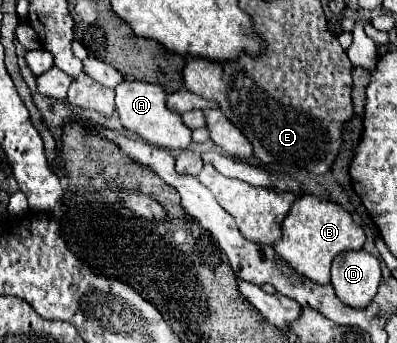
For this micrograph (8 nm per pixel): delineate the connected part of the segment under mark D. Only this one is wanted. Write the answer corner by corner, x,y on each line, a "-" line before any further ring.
366,250
340,252
332,262
332,286
336,296
352,308
366,308
376,296
380,280
380,262

